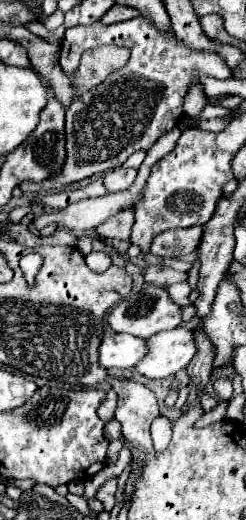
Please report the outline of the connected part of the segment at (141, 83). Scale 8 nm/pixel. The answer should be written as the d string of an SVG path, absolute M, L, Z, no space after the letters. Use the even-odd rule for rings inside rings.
M144 17L108 27L102 23L92 23L88 27L66 29L60 51L62 71L72 79L82 53L100 45L128 47L132 51L130 61L112 71L102 85L72 99L70 107L66 109L66 161L60 173L50 179L40 183L24 181L20 187L26 195L44 195L74 181L120 167L134 151L146 151L160 135L170 131L180 121L184 115L184 97L193 81L197 82L203 75L219 77L219 71L220 79L230 77L230 71L224 67L224 60L219 55L208 51L188 51L184 45L176 43L172 31L164 35Z

